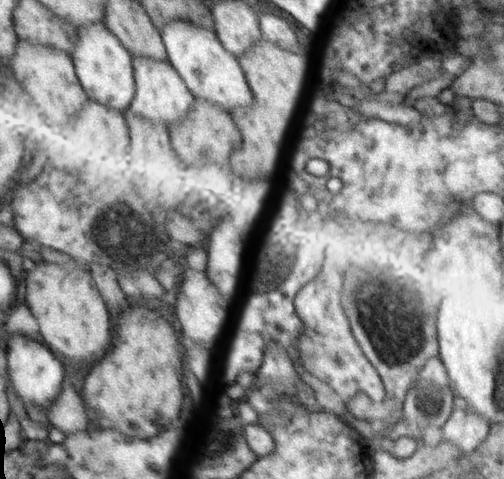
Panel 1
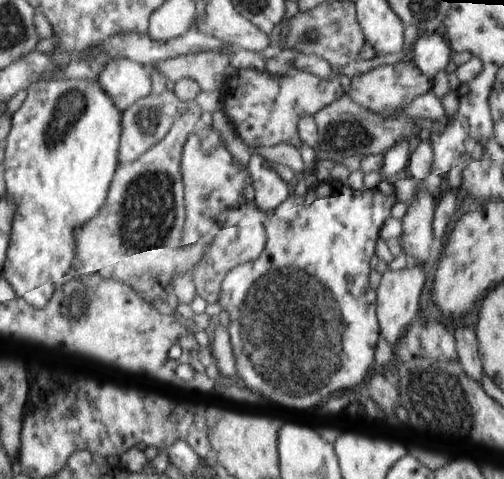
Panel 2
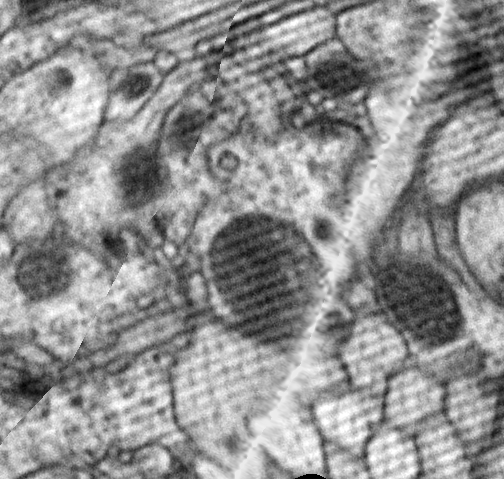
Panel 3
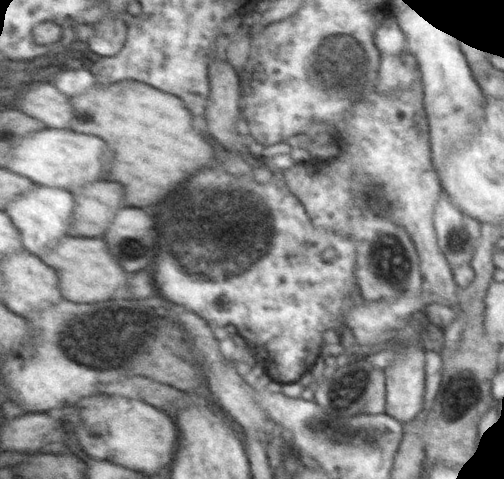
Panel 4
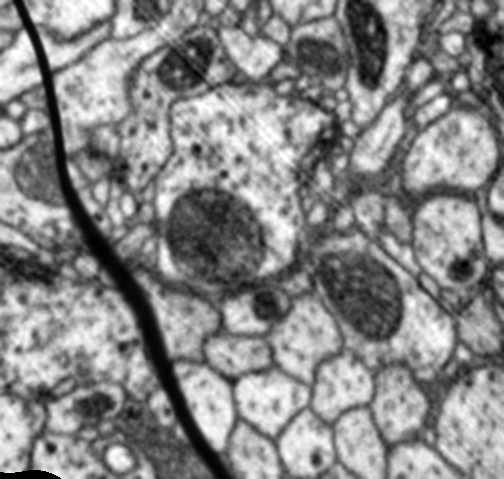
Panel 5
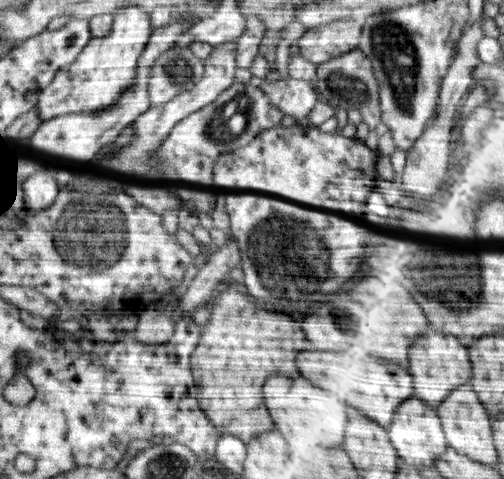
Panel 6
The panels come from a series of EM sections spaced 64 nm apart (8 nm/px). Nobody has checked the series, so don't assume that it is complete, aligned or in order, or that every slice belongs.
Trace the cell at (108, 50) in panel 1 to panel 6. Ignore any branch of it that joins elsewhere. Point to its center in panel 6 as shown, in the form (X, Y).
(415, 433)

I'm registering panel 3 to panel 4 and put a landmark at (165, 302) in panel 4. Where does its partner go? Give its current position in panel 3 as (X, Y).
(357, 262)

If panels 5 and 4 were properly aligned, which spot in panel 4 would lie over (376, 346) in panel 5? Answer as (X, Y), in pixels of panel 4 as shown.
(59, 331)

